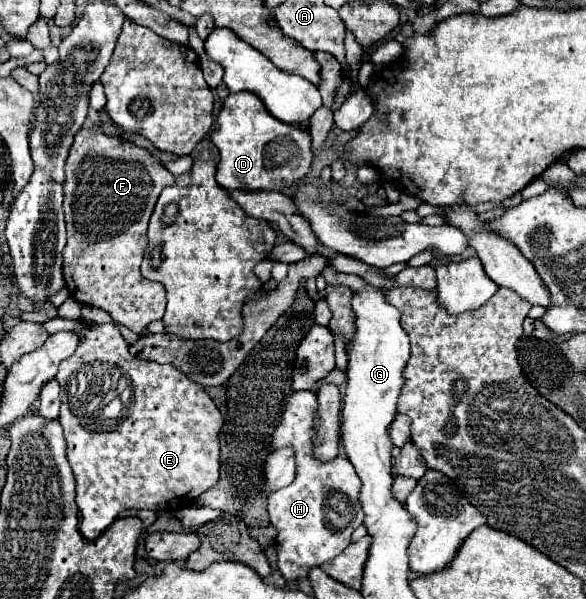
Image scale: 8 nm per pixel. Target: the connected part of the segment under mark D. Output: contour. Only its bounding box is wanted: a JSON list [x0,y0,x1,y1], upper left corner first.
[212,93,312,191]

